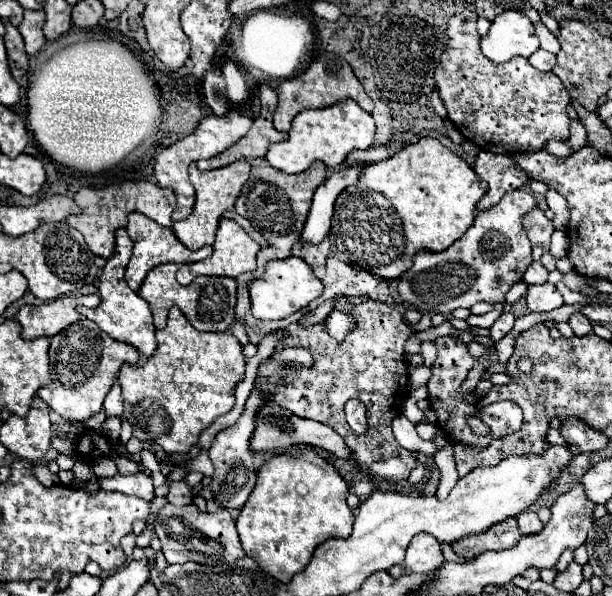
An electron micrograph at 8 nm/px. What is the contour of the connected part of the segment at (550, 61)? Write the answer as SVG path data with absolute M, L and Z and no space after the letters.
M537 50L537 52L529 58L529 62L531 62L537 70L541 70L541 72L551 72L553 66L555 66L555 54L545 52L545 50Z

